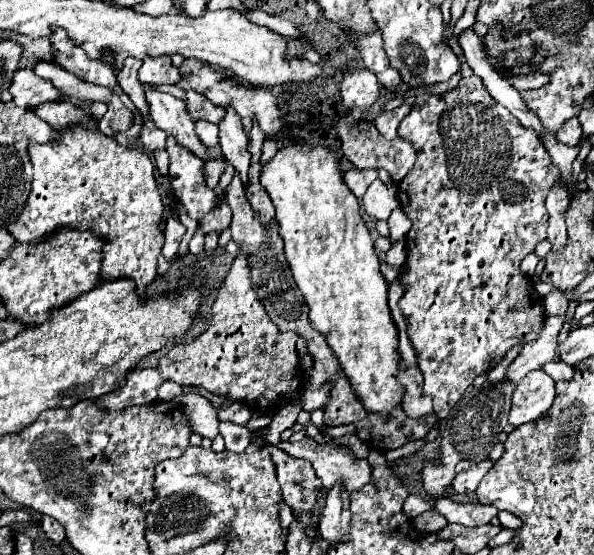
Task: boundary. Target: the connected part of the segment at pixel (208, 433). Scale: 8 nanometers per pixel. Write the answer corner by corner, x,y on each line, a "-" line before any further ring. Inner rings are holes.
188,393
182,397
180,403
182,403
184,415
186,415
194,433
208,437
208,439
214,439
218,435
218,423
220,421
216,417
212,403
206,397
196,395
196,393

